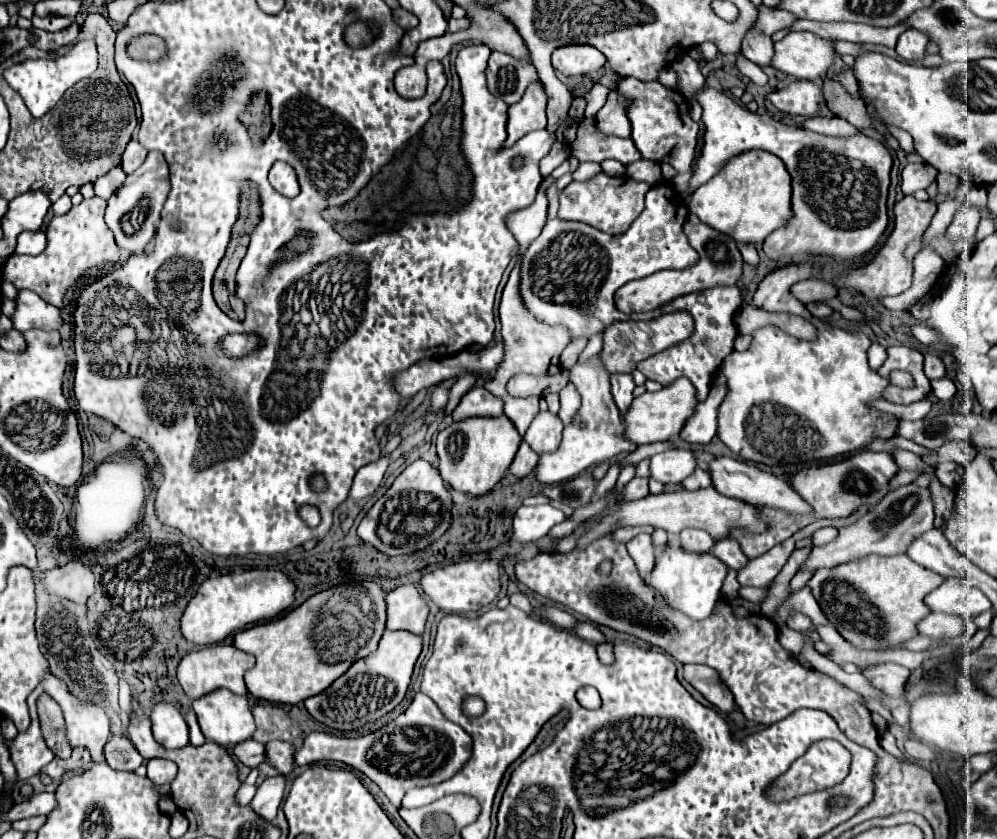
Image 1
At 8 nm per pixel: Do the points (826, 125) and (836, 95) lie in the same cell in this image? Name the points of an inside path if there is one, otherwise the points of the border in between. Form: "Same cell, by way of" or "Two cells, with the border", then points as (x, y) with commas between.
Two cells, with the border (834, 116), (845, 119), (860, 130)

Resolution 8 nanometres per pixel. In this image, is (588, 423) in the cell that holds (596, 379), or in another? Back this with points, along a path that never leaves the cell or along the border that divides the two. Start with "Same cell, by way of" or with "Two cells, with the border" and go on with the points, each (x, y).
Same cell, by way of (594, 402)

